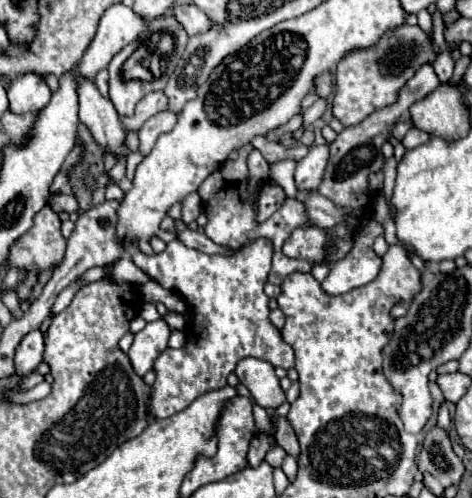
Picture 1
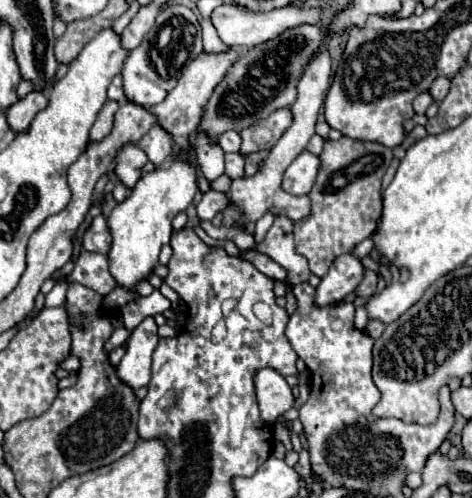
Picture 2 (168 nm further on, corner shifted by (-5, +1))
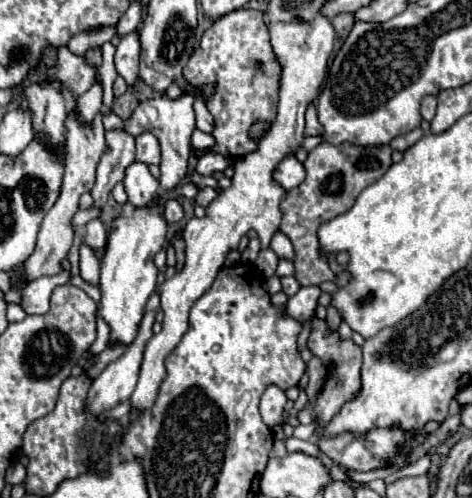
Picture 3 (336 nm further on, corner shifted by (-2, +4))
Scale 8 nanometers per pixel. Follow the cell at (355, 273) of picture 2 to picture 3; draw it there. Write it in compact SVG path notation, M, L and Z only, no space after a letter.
M307 286L307 288L301 288L295 296L287 298L285 302L285 316L289 318L295 318L297 322L305 322L313 316L315 308L317 308L317 298L319 298L321 290L317 286Z

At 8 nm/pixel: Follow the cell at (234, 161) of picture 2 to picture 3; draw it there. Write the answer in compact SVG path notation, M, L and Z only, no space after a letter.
M195 128L195 130L193 130L191 144L193 144L193 148L211 148L211 146L215 144L215 140L213 140L211 134L205 134L205 132L201 132L201 130Z

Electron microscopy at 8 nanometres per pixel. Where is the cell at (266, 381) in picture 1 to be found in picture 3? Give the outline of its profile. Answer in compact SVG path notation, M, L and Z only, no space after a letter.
M269 386L263 396L261 396L261 404L259 404L259 410L261 410L261 416L263 416L263 422L273 428L277 424L283 422L283 408L287 404L287 396L281 388L277 386Z

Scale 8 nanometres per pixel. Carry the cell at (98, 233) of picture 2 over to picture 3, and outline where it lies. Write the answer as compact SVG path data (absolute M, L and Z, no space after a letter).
M99 218L91 220L85 230L87 230L87 234L85 234L85 244L87 246L91 246L93 250L99 250L99 248L105 246L105 242L107 242L107 228L105 228L105 224Z

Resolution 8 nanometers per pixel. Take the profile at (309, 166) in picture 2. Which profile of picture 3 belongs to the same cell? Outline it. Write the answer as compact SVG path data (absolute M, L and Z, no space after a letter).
M293 156L283 158L283 160L279 162L279 166L273 170L273 180L275 180L281 188L291 190L291 188L299 186L299 184L305 180L305 168L303 168L303 164L301 164L297 158L293 158Z

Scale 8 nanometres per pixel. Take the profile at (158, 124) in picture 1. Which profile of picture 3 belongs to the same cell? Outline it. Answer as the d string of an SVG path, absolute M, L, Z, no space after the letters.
M149 132L139 134L135 140L137 140L137 158L135 160L137 162L143 162L147 166L159 164L159 160L161 160L159 140L153 134L149 134Z

